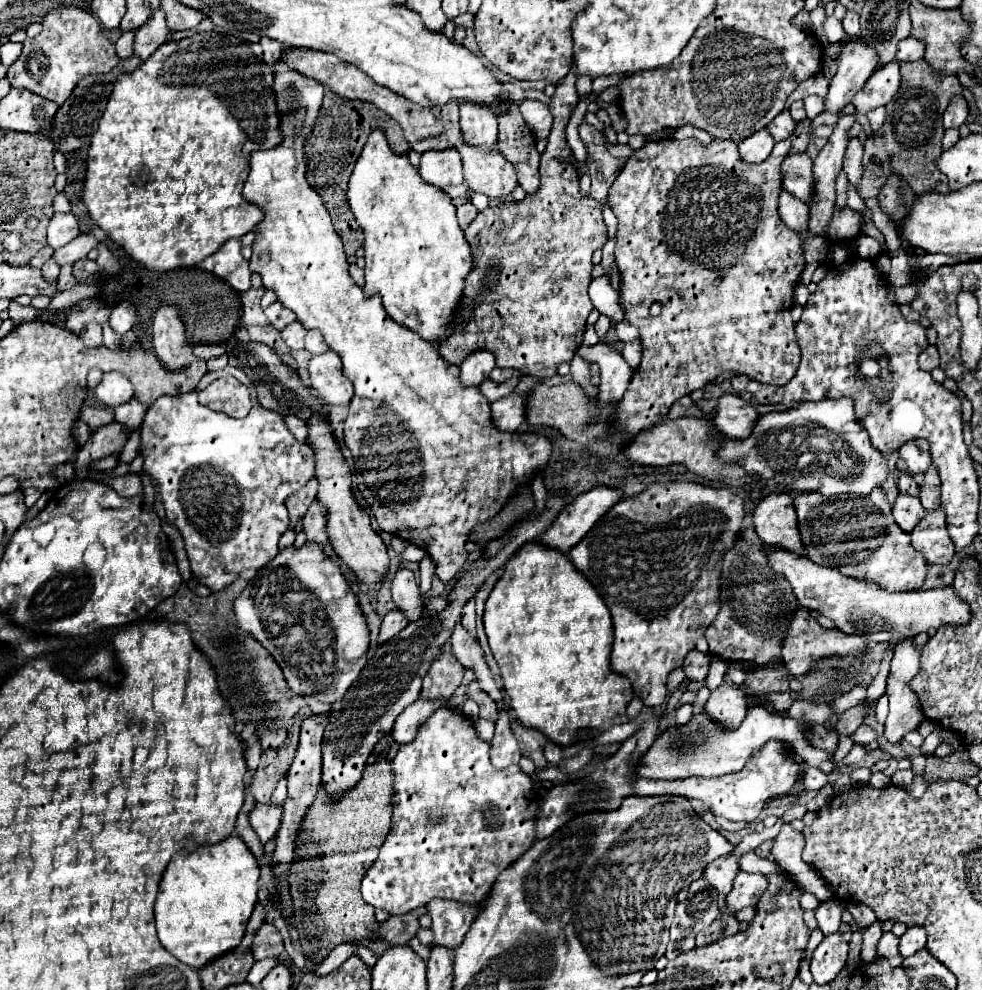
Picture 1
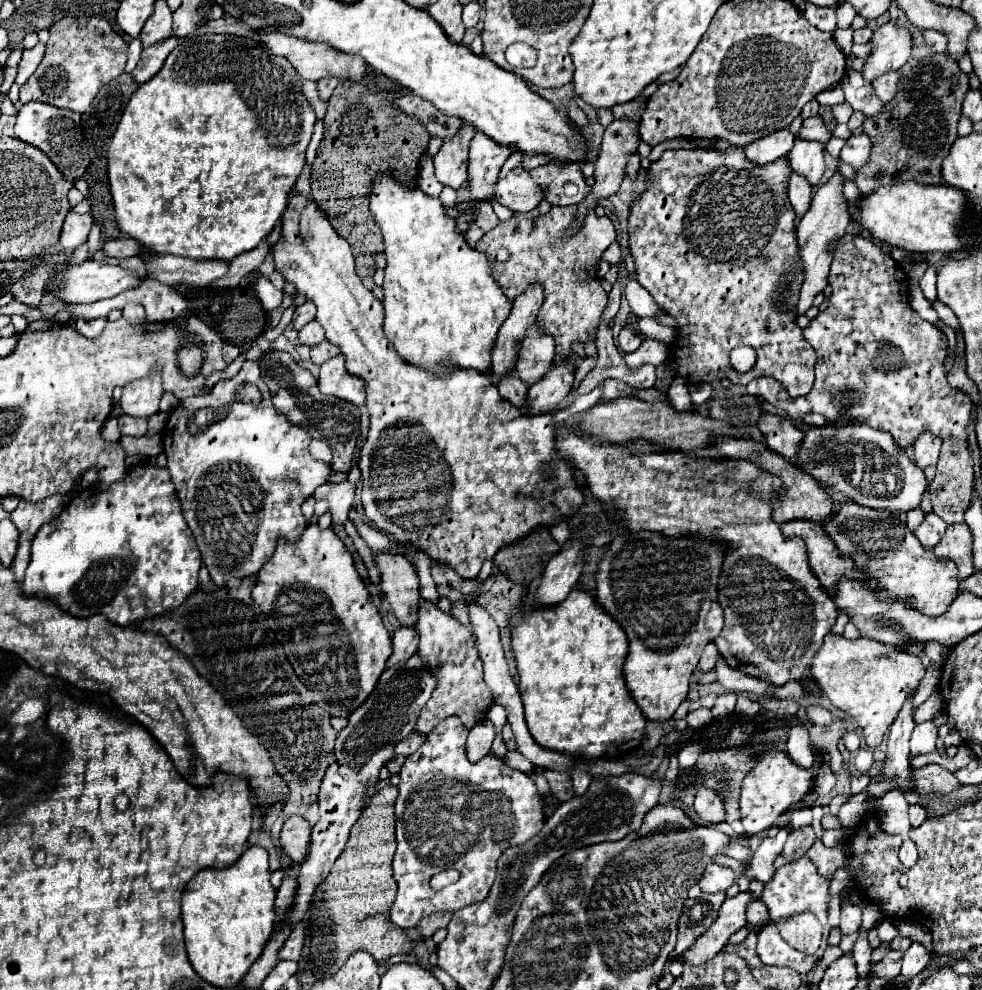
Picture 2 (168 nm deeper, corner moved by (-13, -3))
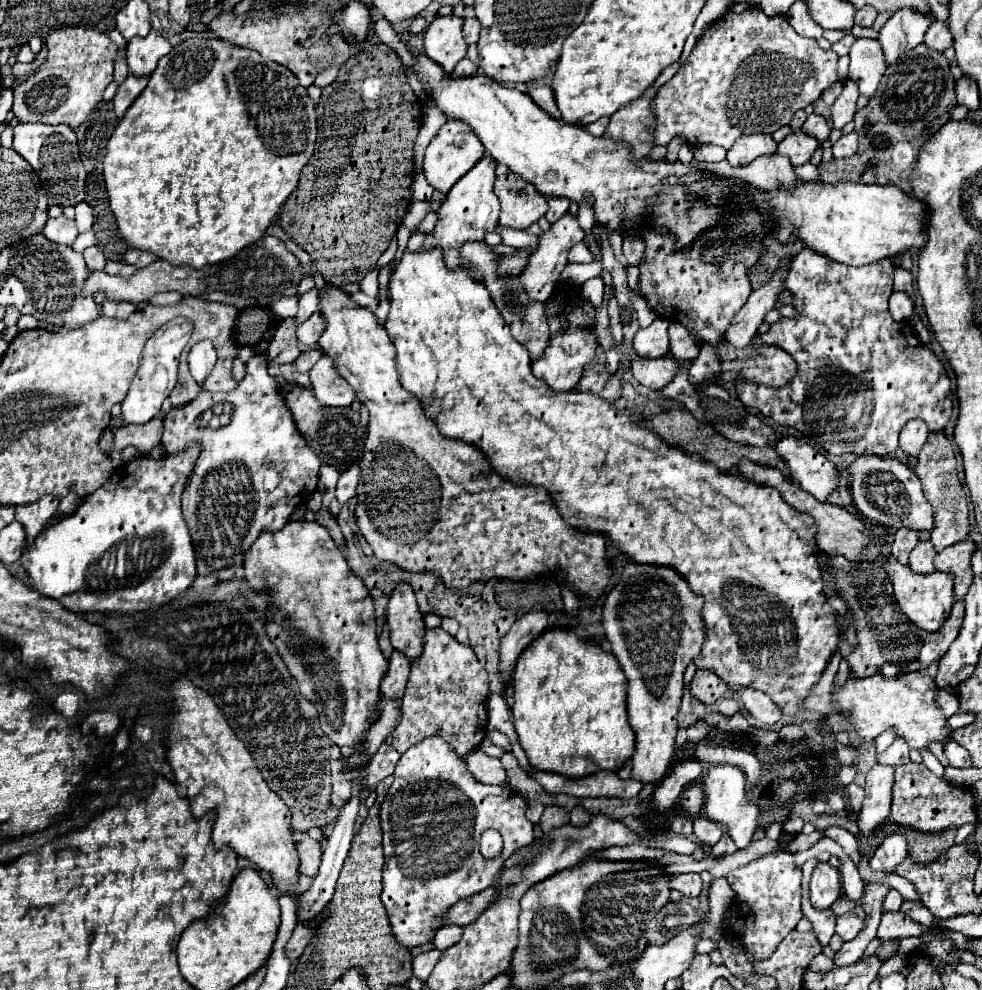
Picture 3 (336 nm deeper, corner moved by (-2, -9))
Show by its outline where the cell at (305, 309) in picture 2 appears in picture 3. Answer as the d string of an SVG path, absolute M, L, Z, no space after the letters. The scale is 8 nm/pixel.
M313 288L313 290L305 292L305 294L299 298L299 312L297 312L297 318L295 318L295 322L297 322L297 324L305 322L305 320L307 320L307 318L317 310L317 306L319 306L317 298L319 298L317 288Z

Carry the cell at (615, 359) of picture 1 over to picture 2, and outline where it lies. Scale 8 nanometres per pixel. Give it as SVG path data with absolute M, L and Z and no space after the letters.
M646 338L646 340L642 340L638 350L624 354L624 362L626 362L628 370L638 370L644 364L658 366L666 360L666 356L668 356L668 346L666 344Z

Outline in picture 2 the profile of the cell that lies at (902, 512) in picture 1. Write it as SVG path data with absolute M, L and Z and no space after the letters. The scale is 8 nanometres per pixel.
M934 512L926 514L920 528L916 528L916 538L926 546L926 548L934 548L938 544L938 540L942 538L944 530L948 524L944 524L944 520L940 520L940 516L936 516Z

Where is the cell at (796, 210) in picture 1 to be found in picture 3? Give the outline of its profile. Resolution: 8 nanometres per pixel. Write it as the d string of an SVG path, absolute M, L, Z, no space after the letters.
M781 154L761 156L753 164L745 168L733 168L733 178L743 180L759 190L775 190L777 186L795 186L797 176L793 174L793 166L789 158Z

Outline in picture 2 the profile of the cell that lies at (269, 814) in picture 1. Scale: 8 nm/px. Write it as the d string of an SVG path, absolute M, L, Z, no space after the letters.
M290 816L280 832L280 846L284 854L292 856L294 862L304 862L310 844L310 830L312 826L302 816Z

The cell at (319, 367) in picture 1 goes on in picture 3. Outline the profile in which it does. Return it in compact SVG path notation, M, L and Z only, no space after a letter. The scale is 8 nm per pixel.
M321 356L321 360L311 368L309 372L313 392L317 400L325 406L351 406L355 394L353 386L349 386L337 370L333 370L333 362L329 362L329 356Z

